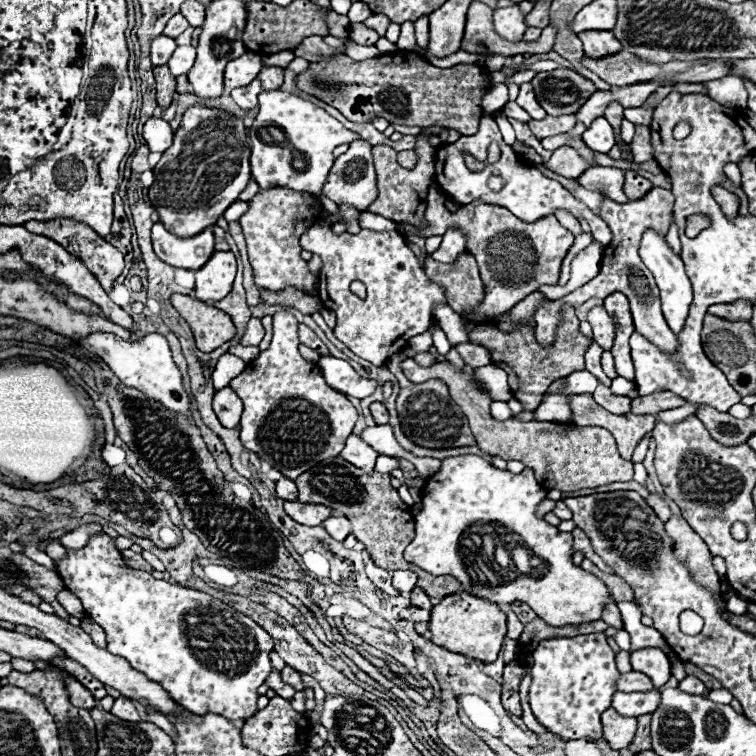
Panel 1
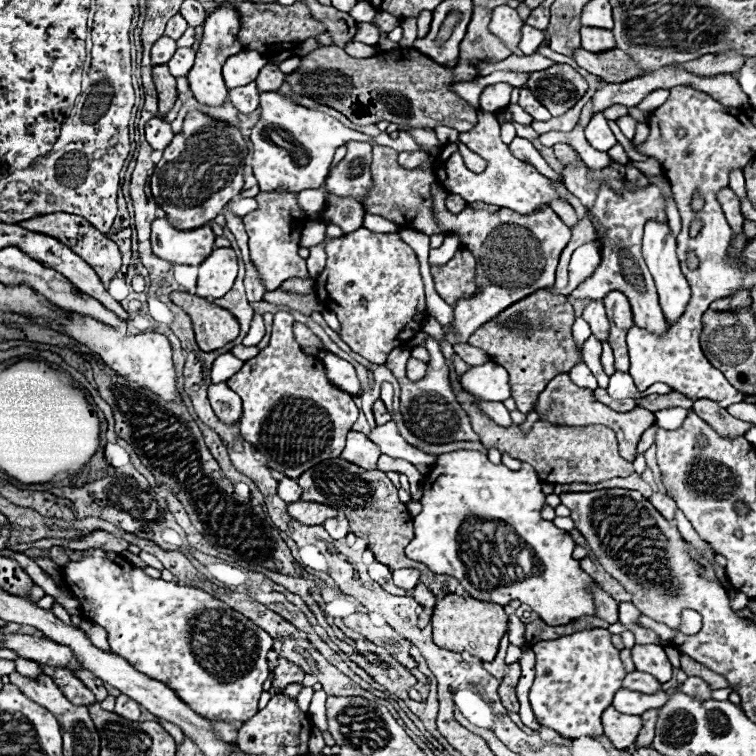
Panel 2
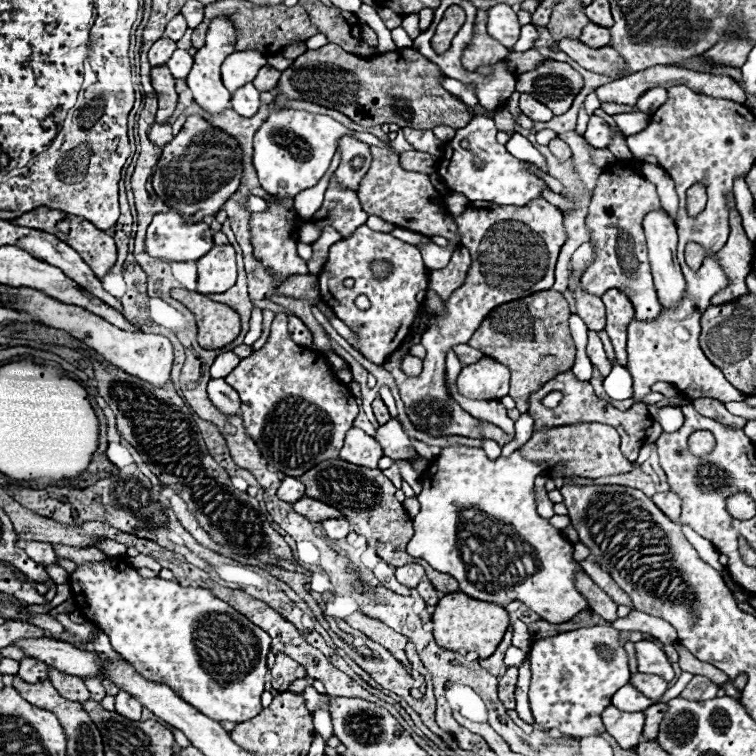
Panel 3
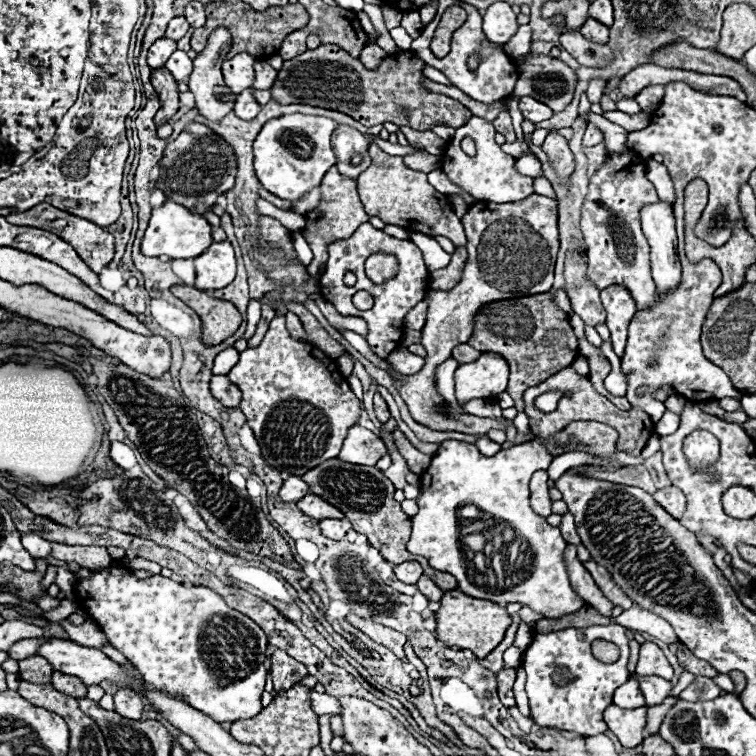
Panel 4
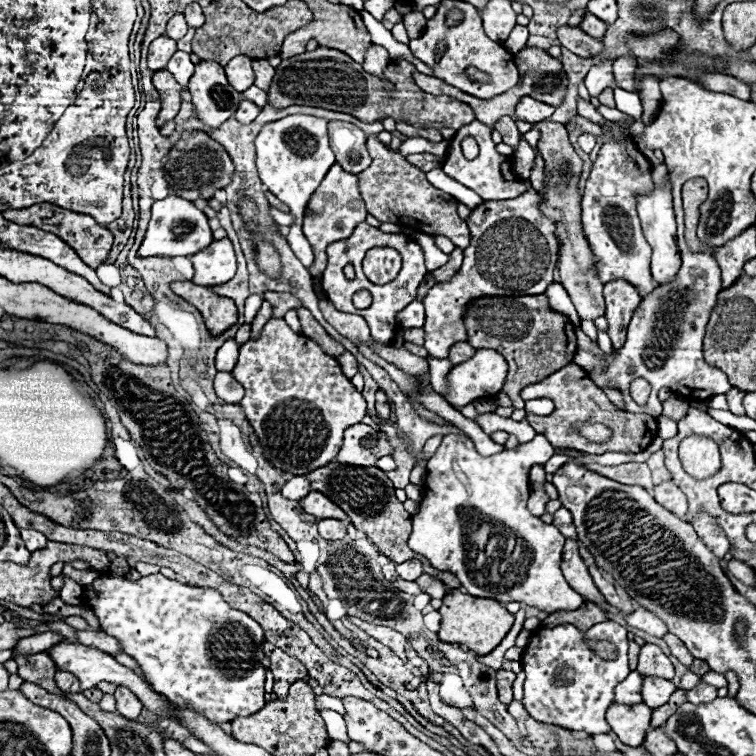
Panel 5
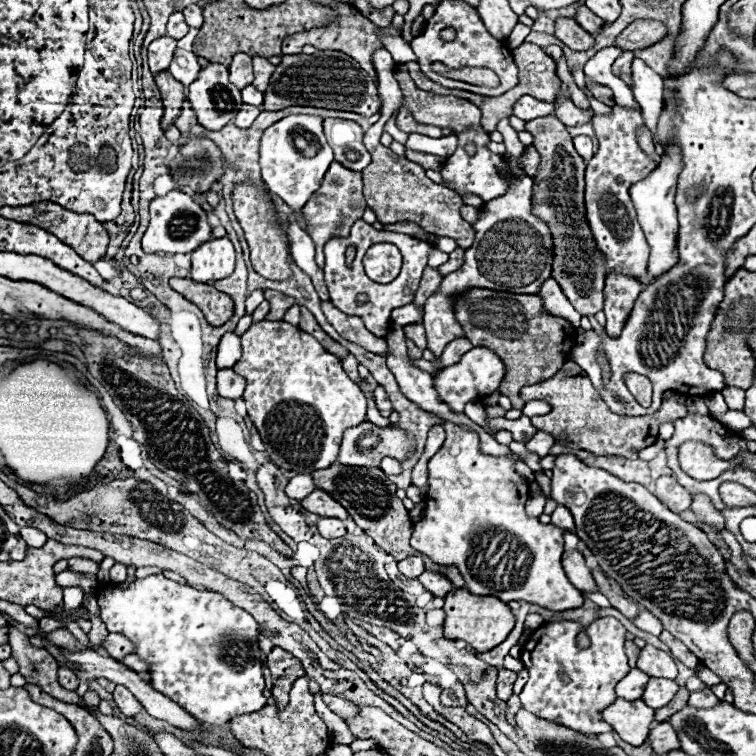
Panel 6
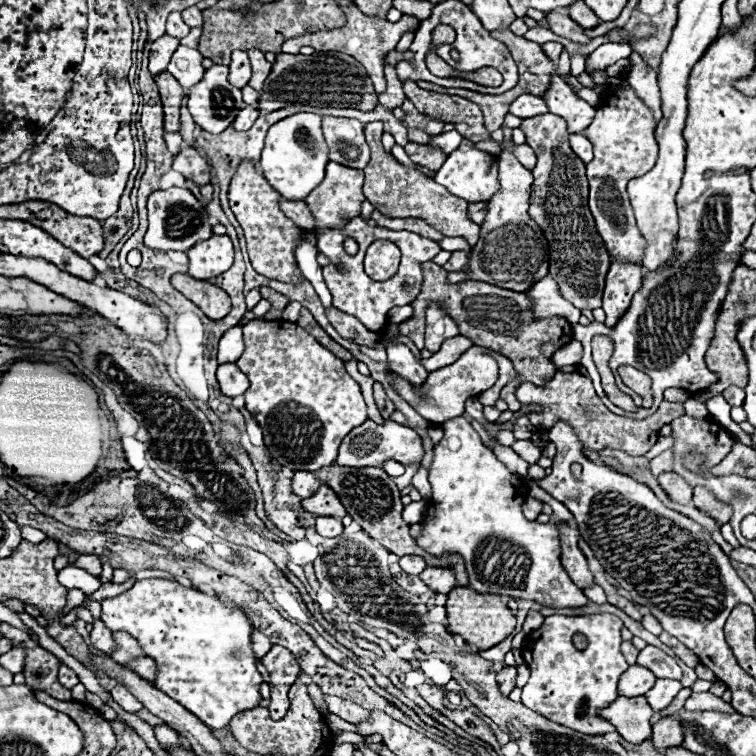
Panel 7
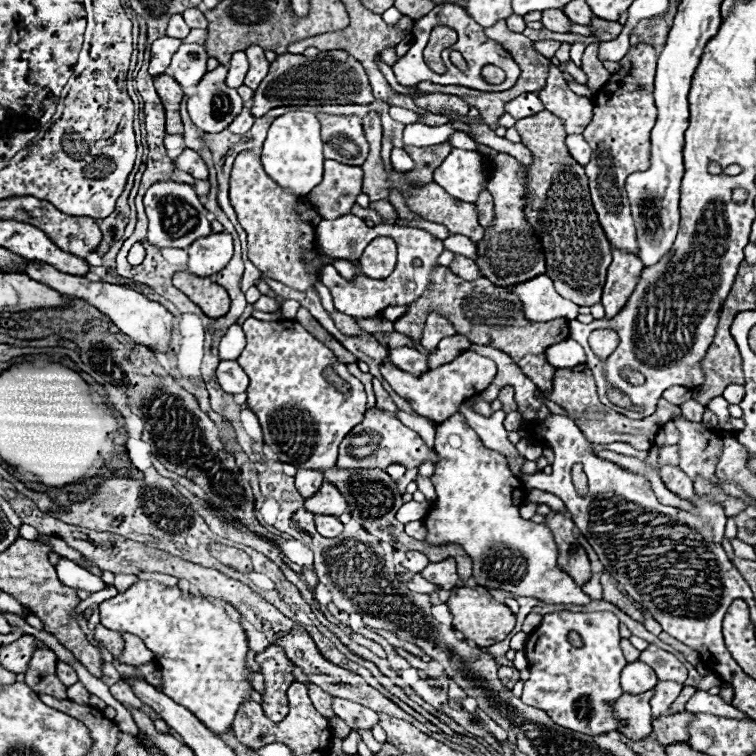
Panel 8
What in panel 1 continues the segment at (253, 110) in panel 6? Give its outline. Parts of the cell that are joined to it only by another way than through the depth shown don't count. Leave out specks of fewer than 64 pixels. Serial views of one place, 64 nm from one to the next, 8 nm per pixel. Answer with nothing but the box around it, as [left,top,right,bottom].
[230,78,262,110]

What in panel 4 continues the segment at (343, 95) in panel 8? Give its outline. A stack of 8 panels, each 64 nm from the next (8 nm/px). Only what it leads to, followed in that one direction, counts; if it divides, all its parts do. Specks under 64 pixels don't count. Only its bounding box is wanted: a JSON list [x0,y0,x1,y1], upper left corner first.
[270,44,472,130]

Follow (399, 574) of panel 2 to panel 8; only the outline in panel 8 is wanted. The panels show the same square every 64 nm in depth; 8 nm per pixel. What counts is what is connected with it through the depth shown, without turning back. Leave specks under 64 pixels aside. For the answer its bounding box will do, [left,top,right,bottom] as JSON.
[400,552,428,572]

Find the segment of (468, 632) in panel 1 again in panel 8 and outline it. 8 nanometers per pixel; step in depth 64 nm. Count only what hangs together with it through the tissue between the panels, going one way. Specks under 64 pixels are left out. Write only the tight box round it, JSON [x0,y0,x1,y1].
[446,588,516,646]

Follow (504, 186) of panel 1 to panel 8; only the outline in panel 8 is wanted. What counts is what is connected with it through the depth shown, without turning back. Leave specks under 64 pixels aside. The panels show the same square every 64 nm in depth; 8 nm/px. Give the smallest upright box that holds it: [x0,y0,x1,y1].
[434,148,490,202]

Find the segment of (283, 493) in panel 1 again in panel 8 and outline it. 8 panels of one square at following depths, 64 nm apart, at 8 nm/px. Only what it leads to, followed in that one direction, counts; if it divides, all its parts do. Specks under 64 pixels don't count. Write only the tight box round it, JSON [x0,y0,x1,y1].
[296,468,324,498]

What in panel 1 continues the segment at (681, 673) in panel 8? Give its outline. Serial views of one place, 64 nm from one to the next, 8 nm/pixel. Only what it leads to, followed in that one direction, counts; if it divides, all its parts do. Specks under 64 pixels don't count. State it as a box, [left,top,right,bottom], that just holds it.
[632,648,670,688]

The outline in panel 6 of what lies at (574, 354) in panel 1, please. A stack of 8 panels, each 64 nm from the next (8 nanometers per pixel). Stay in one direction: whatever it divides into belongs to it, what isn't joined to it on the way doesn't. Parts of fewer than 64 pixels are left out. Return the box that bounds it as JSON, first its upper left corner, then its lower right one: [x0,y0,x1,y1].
[454,288,576,410]

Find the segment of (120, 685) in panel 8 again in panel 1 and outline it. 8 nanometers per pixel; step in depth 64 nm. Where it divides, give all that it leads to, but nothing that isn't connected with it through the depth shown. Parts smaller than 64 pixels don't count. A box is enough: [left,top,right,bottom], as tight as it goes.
[112,698,140,722]

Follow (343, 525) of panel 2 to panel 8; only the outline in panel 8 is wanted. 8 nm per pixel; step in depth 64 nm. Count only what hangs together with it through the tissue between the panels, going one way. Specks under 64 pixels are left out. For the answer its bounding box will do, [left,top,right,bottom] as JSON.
[316,516,342,538]

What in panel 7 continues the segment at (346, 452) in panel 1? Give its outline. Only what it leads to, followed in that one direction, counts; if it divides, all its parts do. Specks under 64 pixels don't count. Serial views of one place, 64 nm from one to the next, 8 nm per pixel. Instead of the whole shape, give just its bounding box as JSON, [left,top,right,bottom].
[336,420,424,468]

